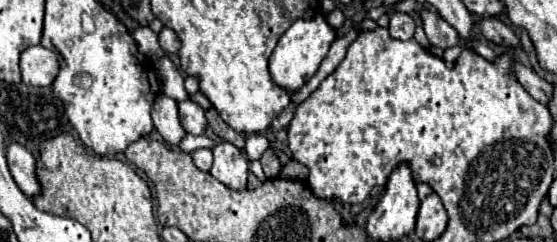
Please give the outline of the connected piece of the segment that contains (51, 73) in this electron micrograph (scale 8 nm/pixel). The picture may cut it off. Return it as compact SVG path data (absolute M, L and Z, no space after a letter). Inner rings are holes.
M30 46L20 56L22 82L30 86L52 86L60 72L58 56L44 46Z

